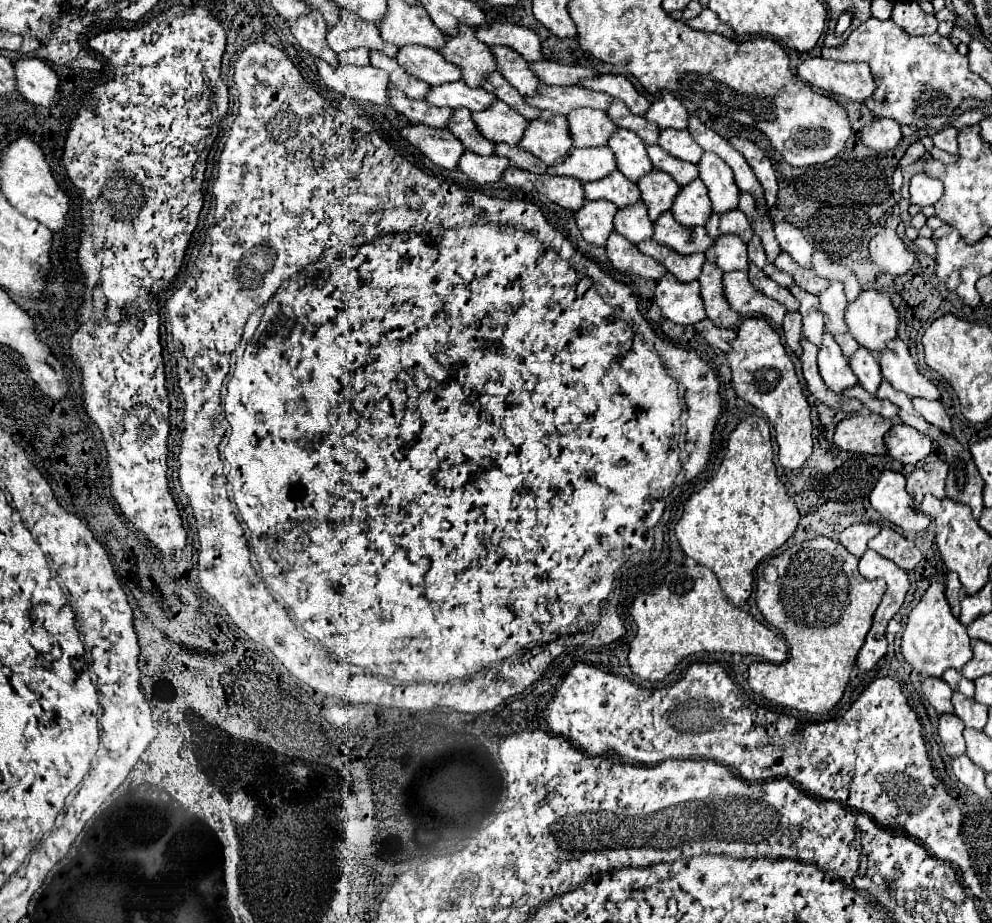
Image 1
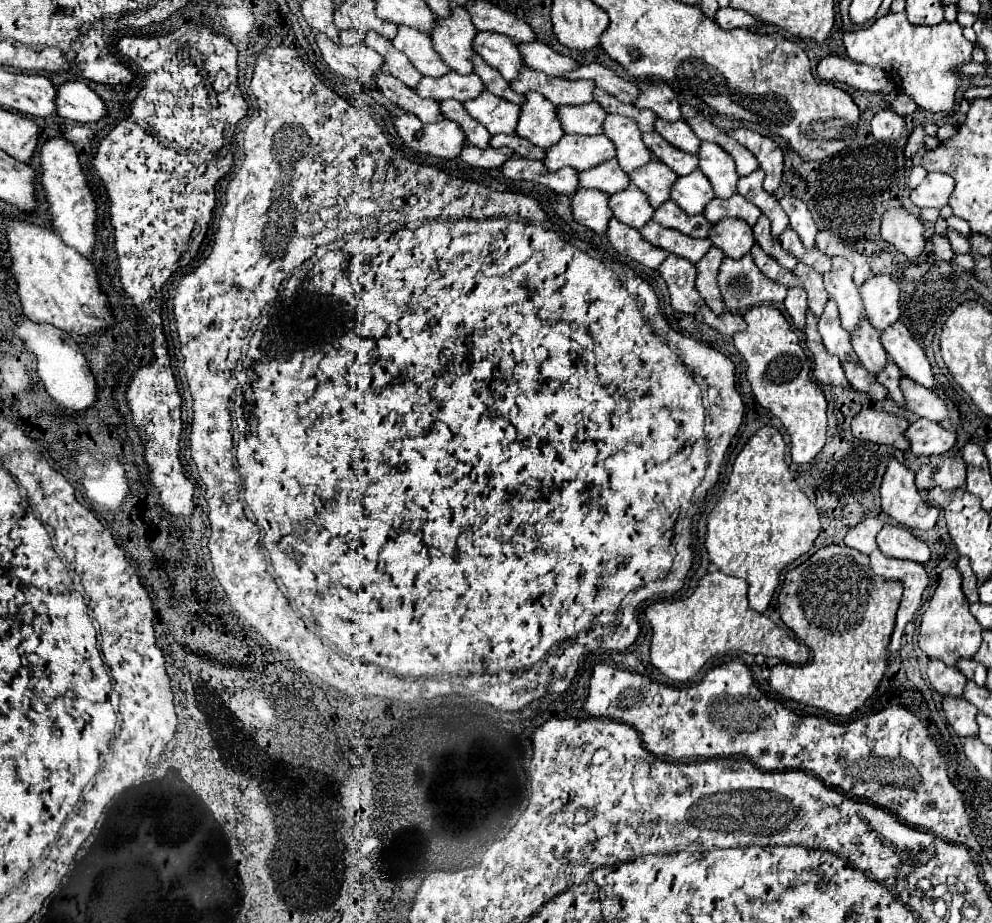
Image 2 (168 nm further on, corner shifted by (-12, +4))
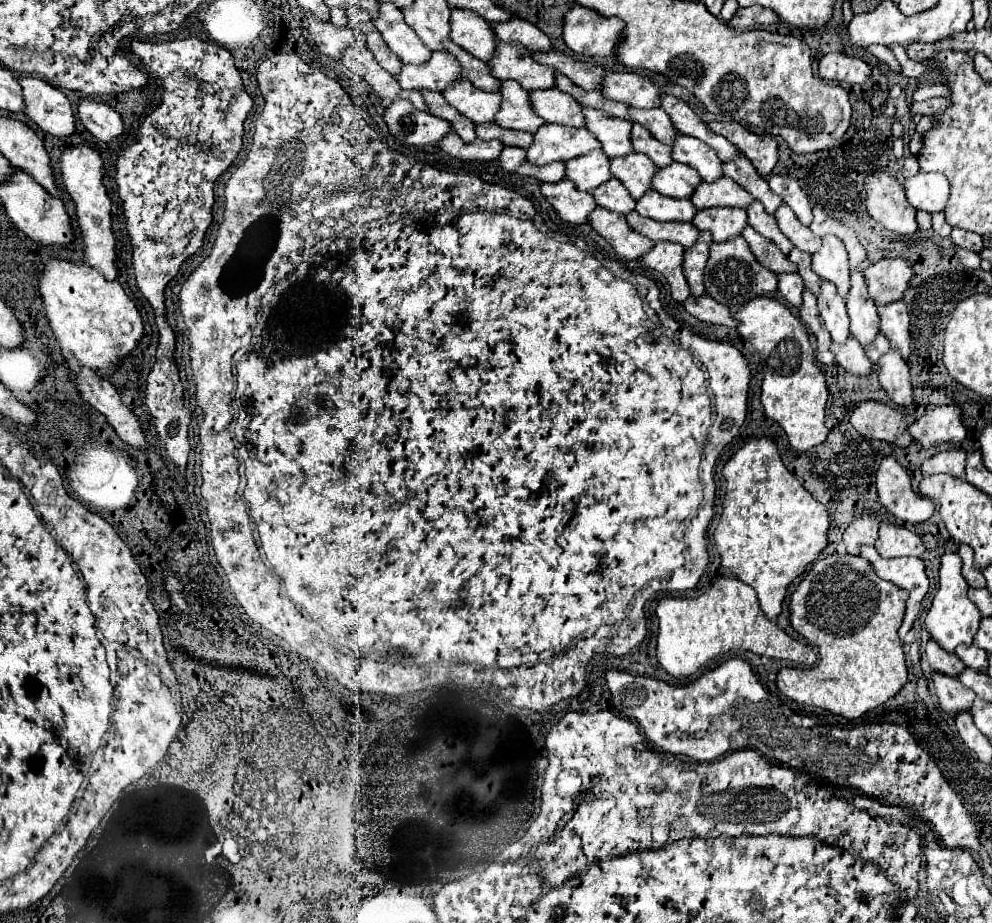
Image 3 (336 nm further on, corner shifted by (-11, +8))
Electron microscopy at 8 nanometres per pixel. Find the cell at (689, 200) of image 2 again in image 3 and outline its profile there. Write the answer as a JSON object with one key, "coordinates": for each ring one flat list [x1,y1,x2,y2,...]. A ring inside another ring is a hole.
{"coordinates":[[672,163,664,169,658,169,652,179,652,187,658,193,676,199,690,199,692,191,696,191,700,183,700,175,696,175,692,167,684,167,682,163]]}

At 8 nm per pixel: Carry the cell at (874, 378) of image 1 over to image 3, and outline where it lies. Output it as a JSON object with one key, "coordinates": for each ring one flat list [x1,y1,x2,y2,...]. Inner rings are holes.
{"coordinates":[[862,269,852,271,852,287,846,297,848,317,850,317,850,335,862,345,868,347,878,335,878,313,874,301,868,297]]}

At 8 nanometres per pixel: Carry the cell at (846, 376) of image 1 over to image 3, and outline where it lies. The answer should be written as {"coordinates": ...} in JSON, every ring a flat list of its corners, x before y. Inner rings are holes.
{"coordinates":[[822,281,822,293,818,295,818,311,820,317,832,337,834,343,846,343,848,341,848,313,846,313,846,301,838,297,836,287,828,281]]}

